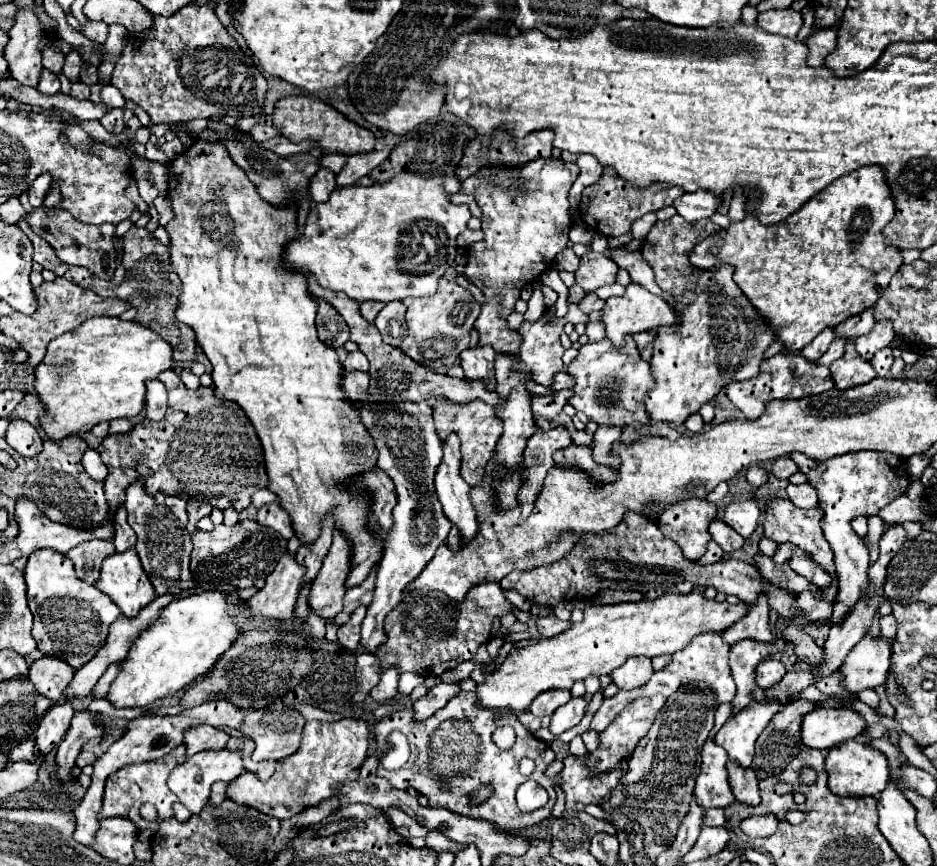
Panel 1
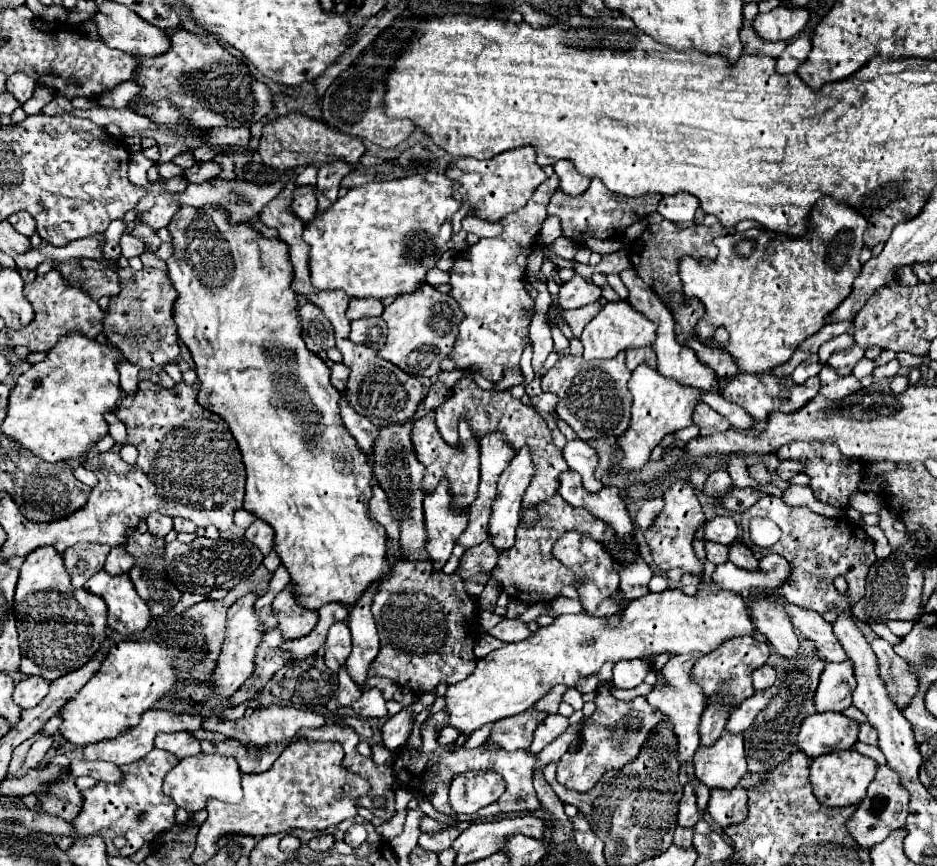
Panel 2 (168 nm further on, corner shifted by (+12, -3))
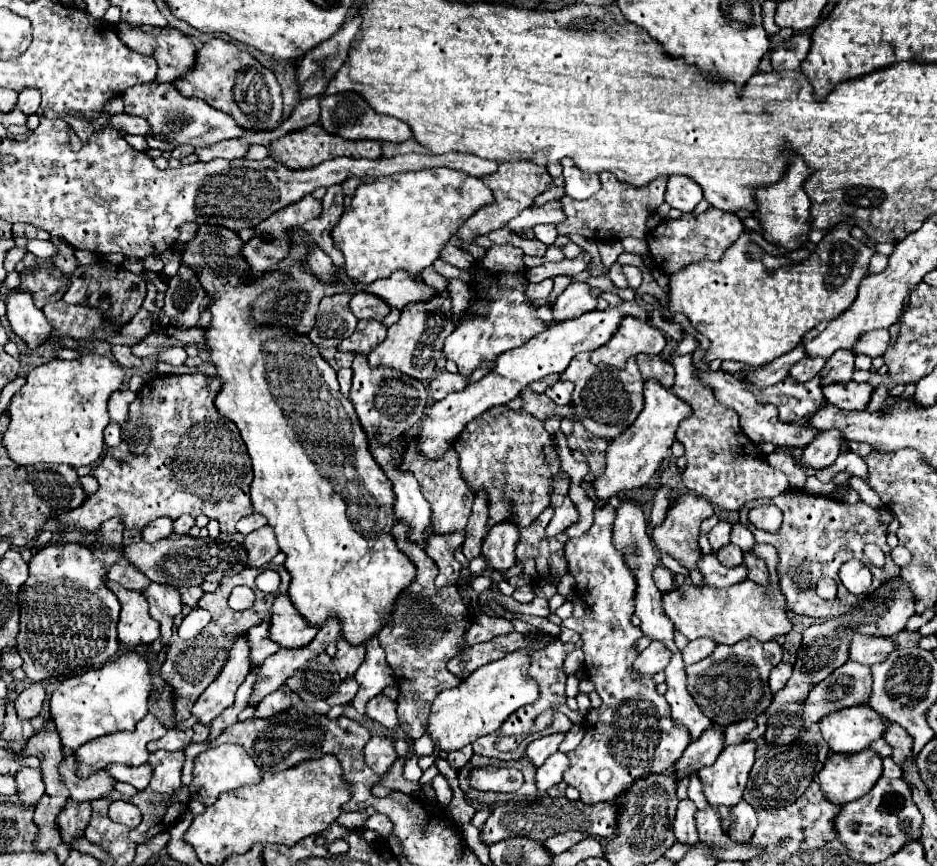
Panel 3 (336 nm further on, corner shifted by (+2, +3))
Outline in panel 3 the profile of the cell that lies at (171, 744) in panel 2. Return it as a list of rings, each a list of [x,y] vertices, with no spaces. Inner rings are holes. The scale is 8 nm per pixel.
[[[170,729],[162,739],[156,739],[148,745],[150,753],[158,751],[158,749],[166,749],[166,751],[182,751],[188,747],[190,739],[192,739],[194,731],[192,729]]]

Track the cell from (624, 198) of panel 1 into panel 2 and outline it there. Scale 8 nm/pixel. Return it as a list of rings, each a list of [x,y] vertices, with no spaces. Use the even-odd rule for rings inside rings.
[[[592,179],[590,187],[584,191],[584,195],[572,197],[564,195],[560,189],[552,195],[550,205],[548,205],[548,215],[556,215],[562,223],[562,235],[576,241],[584,243],[588,237],[598,237],[598,239],[620,239],[624,235],[624,229],[630,227],[632,223],[644,219],[646,215],[654,213],[658,207],[658,201],[662,197],[652,193],[652,195],[642,195],[642,197],[622,197],[604,187],[600,179]]]

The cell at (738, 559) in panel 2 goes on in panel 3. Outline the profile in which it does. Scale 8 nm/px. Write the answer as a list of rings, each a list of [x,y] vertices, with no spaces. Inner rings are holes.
[[[734,523],[732,525],[732,531],[730,531],[730,541],[734,543],[734,545],[738,545],[742,551],[750,551],[752,547],[754,547],[754,537],[752,537],[752,533],[750,533],[750,529],[746,527],[746,525],[742,525],[742,523]]]

